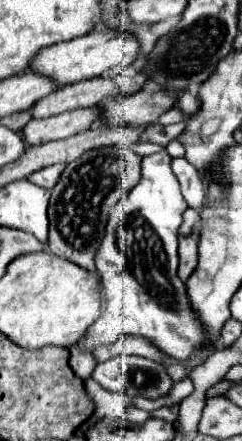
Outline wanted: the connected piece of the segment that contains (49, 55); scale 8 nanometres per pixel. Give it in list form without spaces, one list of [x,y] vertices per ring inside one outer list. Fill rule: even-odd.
[[[93,31],[83,37],[75,37],[71,41],[55,43],[49,47],[43,47],[31,61],[31,71],[39,73],[43,77],[49,77],[57,83],[57,87],[77,83],[83,79],[93,79],[101,75],[105,69],[111,67],[129,67],[139,51],[139,43],[129,33],[117,33],[117,31]]]

